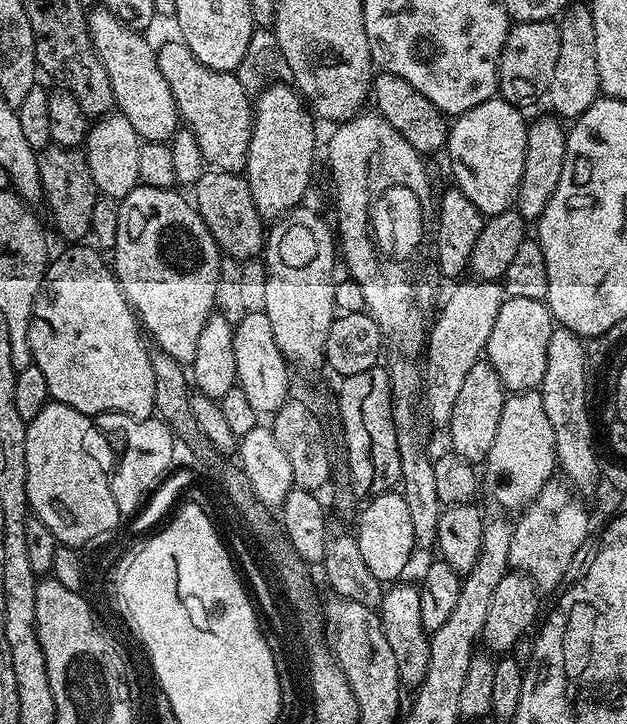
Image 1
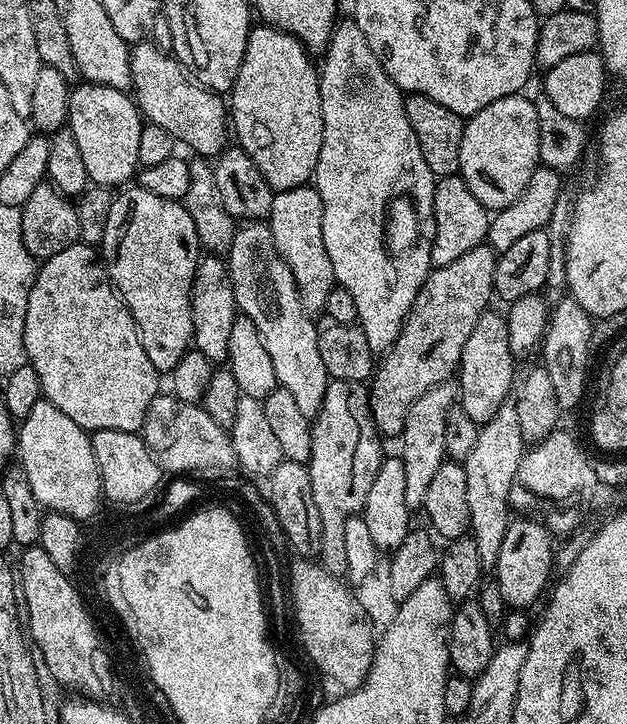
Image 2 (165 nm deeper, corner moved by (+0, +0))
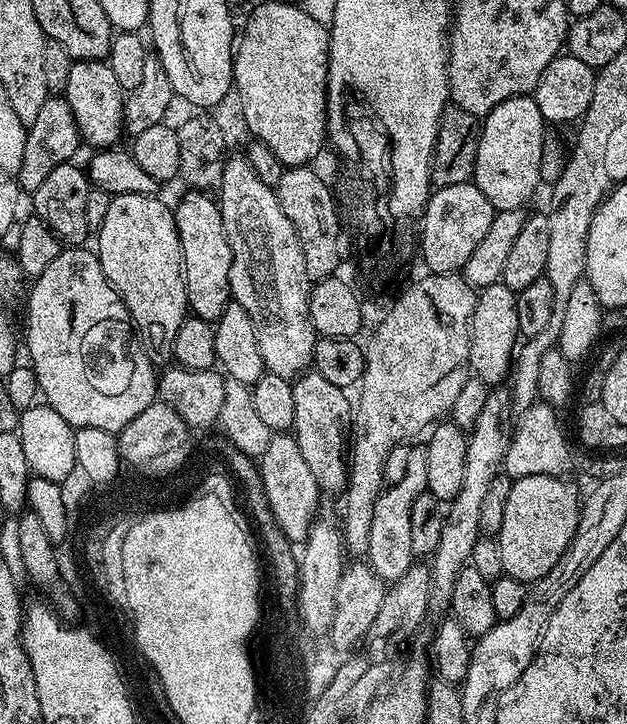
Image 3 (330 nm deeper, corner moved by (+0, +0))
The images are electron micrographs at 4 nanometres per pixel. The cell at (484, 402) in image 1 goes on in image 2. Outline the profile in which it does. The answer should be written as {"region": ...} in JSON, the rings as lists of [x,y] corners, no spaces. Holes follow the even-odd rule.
{"region":[[[495,310],[482,313],[478,318],[478,326],[474,326],[474,330],[470,330],[470,338],[466,338],[466,346],[462,346],[462,358],[458,369],[458,380],[460,376],[458,406],[466,414],[470,414],[470,418],[474,418],[476,424],[481,425],[490,422],[490,418],[494,418],[494,414],[498,414],[498,410],[504,404],[509,403],[510,397],[514,392],[514,385],[518,380],[516,364],[518,364],[517,357],[513,356],[510,350],[507,319],[501,313],[499,316]]]}

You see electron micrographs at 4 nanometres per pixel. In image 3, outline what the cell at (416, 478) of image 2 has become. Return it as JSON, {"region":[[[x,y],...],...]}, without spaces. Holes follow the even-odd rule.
{"region":[[[411,447],[406,458],[406,474],[402,474],[402,482],[388,484],[377,498],[374,516],[370,523],[369,550],[367,563],[371,564],[376,575],[385,582],[402,578],[408,567],[414,563],[410,546],[410,506],[418,494],[427,491],[426,450],[423,447]]]}

